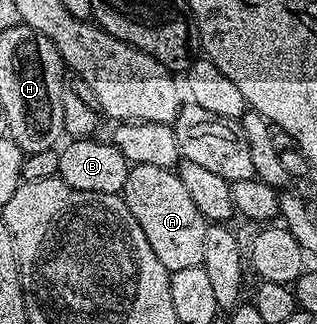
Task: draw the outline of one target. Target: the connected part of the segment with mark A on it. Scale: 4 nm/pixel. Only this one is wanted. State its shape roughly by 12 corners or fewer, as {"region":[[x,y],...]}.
{"region":[[133,165],[123,196],[170,273],[203,265],[207,222],[173,169]]}

